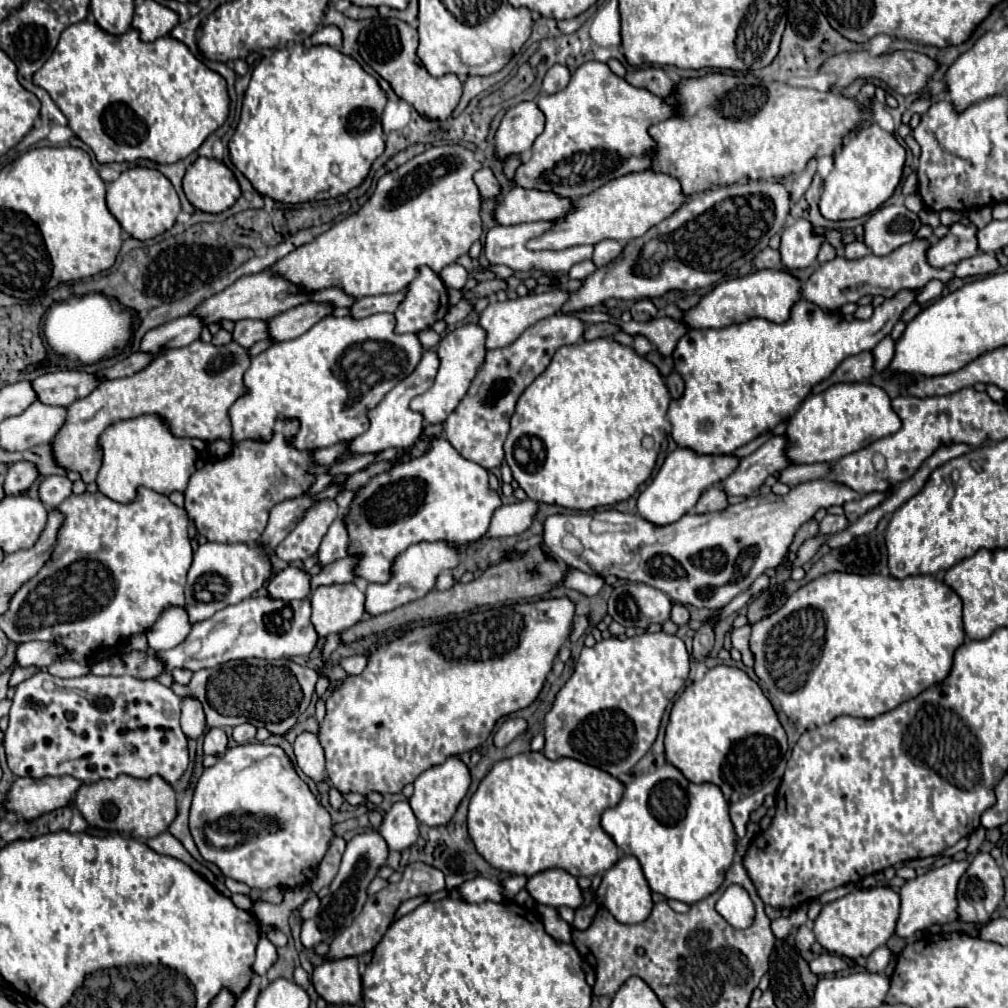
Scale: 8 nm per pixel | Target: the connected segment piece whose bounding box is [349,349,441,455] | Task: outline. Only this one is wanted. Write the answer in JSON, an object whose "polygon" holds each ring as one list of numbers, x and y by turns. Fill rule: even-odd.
{"polygon":[[427,349,423,353,423,359,417,365,417,369,409,377,405,377,401,383,397,383,397,387,391,389,385,395,385,399,369,411,369,423,371,423,369,431,365,431,363,435,359,435,351,441,351,449,349,449,351,455,375,453,375,451,383,451,383,449,389,449,389,447,405,449,405,447,411,447,419,439,419,435,423,431,423,419,421,419,421,413,417,413,409,407,409,403,411,403,413,397,423,395,433,385,433,379,437,377,437,363,441,363,437,359,437,351]]}

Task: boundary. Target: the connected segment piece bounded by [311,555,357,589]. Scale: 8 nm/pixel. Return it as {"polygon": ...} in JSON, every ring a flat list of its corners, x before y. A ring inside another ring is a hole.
{"polygon":[[347,555,345,559,339,559,337,563,331,563,329,567,323,567,323,571,313,577,311,587,317,589,319,585,355,583,357,575,353,575,353,563,357,563,357,559,353,559,353,555]]}

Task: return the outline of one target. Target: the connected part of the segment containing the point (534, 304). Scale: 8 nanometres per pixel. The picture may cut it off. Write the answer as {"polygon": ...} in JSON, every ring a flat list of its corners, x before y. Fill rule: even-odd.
{"polygon":[[557,289,557,291,547,291,547,293,541,293,541,295,525,295,525,297,519,297,515,301,505,301,505,303,493,301,485,311,481,311,481,319,479,319,479,325,487,331,485,347,487,349,507,347,527,327,531,327,533,323,537,323,545,317,555,315,561,309,561,303,565,303,565,299,569,299,569,291,567,289]]}

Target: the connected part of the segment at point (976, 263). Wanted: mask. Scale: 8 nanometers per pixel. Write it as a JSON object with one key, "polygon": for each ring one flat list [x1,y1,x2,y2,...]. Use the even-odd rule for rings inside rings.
{"polygon":[[979,253,975,257,963,259,955,267,955,277,979,277,979,275,989,275,999,269,999,261,995,259,995,253]]}

